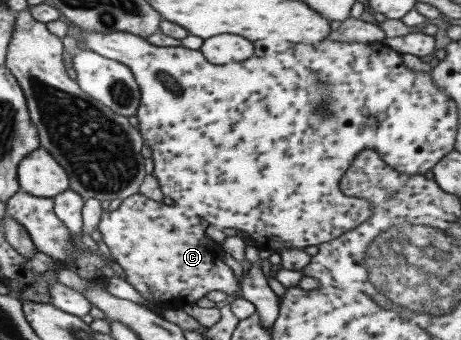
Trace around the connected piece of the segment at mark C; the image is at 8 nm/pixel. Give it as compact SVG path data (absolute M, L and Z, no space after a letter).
M132 194L120 202L120 206L114 211L102 212L102 217L97 223L101 240L108 247L110 259L116 262L124 271L126 282L155 308L178 308L186 304L193 304L204 294L213 290L223 293L241 295L239 281L234 278L232 270L223 262L225 252L219 243L206 236L206 228L209 226L198 214L192 210L174 204L166 206L162 202L154 202L142 194Z

